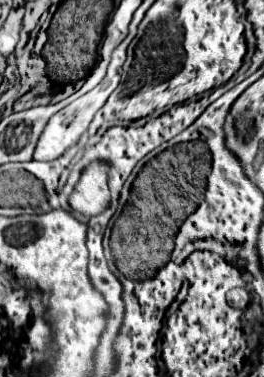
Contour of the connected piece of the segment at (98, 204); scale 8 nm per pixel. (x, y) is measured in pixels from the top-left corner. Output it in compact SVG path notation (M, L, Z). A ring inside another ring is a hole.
M95 160L83 170L73 194L69 196L73 210L85 216L97 216L109 208L109 170L109 162L105 160Z

